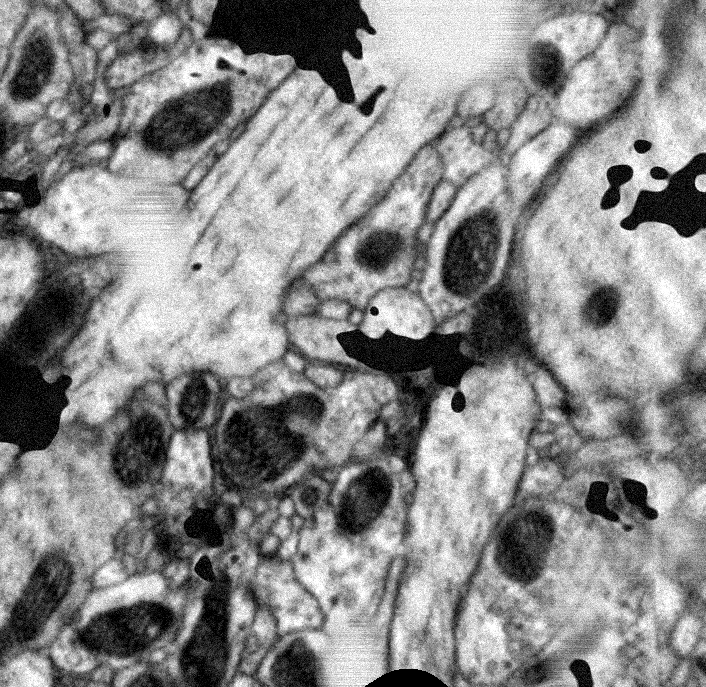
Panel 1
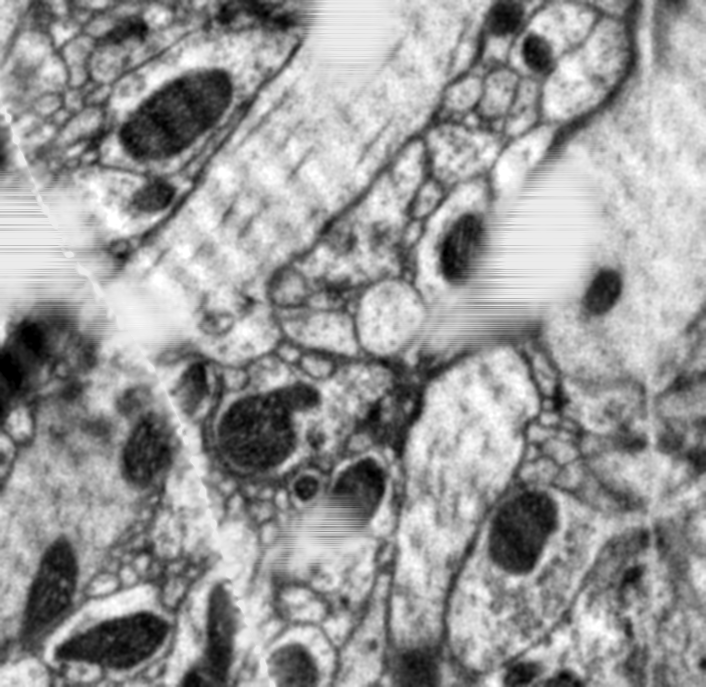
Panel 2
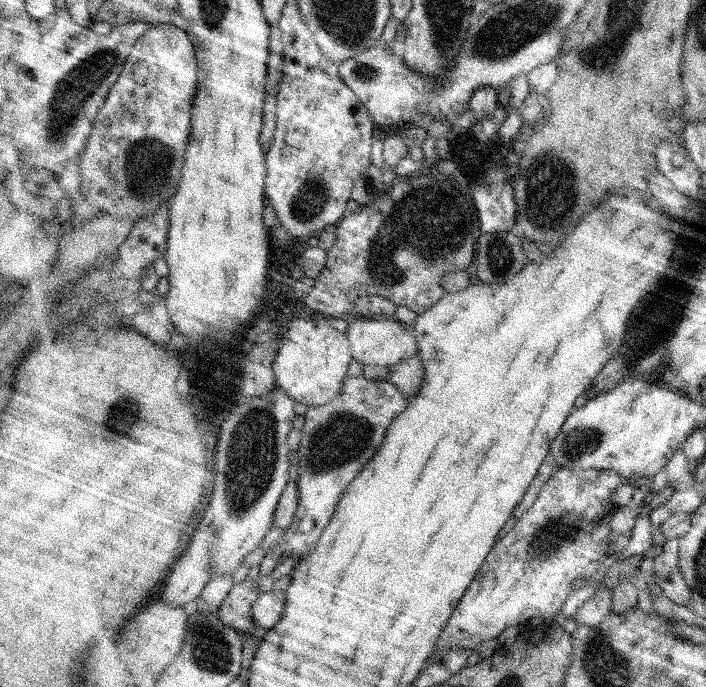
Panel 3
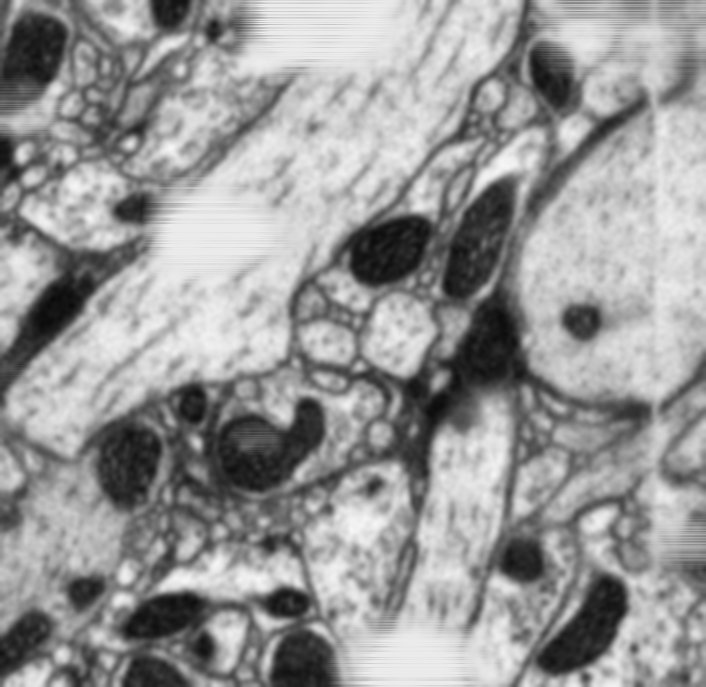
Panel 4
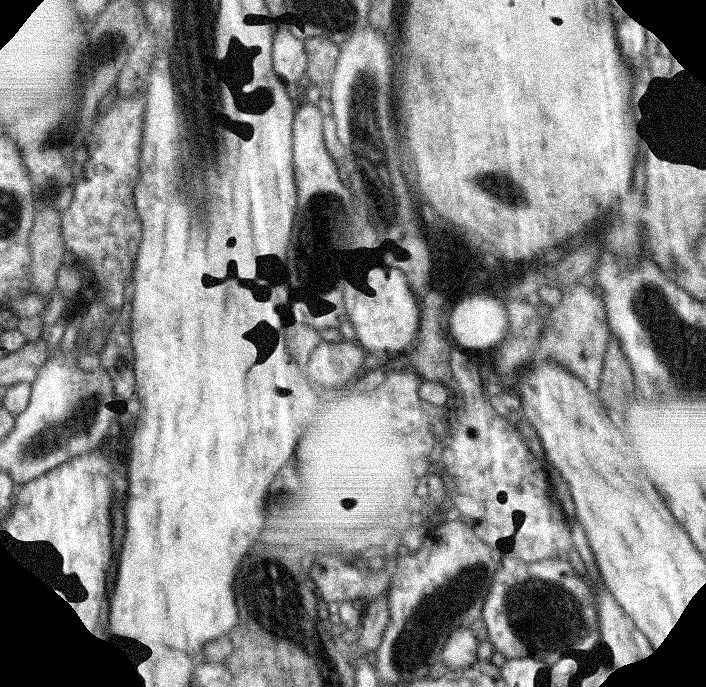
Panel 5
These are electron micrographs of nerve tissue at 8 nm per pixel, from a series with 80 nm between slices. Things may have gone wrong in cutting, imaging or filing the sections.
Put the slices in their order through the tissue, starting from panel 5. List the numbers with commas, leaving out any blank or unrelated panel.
5, 4, 3, 1, 2

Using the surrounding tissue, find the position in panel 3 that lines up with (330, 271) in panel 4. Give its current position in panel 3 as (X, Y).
(388, 411)

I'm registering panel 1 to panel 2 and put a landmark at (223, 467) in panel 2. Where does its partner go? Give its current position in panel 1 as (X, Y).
(228, 474)

